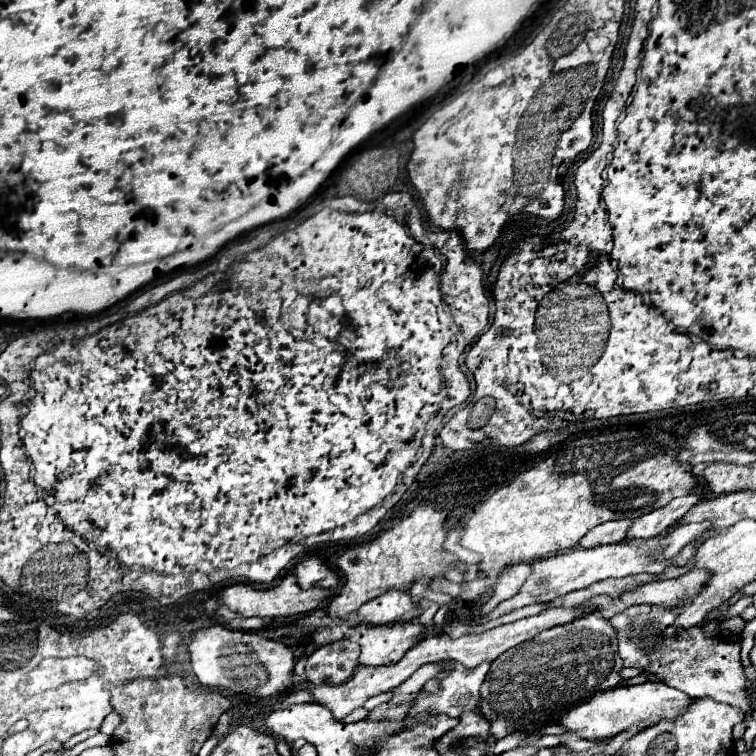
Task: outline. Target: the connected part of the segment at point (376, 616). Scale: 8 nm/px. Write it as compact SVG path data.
M387 591L385 595L365 603L359 613L369 625L387 625L395 623L397 617L407 613L409 609L413 609L413 599L407 593Z

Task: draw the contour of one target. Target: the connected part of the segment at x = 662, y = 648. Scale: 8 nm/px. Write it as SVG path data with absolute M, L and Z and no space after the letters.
M635 605L629 607L609 623L617 631L619 657L625 667L639 667L655 677L663 679L669 687L675 687L693 699L709 697L719 703L727 703L745 715L753 711L753 701L747 695L747 679L739 659L741 643L733 635L705 637L697 625L693 629L675 627L677 611L663 605Z

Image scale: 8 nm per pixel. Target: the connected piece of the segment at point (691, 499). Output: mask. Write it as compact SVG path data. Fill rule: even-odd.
M695 493L683 495L683 497L675 497L663 509L657 509L653 513L647 513L647 515L635 519L631 523L631 527L627 529L627 539L649 539L649 537L657 537L659 533L663 533L665 529L669 529L671 525L675 525L689 511L689 507L695 505L699 499L701 497L695 495Z

